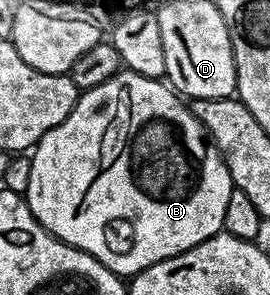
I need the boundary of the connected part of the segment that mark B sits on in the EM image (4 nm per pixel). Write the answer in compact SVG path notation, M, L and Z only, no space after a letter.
M128 71L115 74L111 79L107 79L107 83L99 83L99 87L84 90L78 96L71 115L67 115L67 119L63 119L63 123L59 123L54 129L42 135L32 150L30 181L23 196L29 202L37 222L63 243L81 249L118 275L142 273L147 267L168 257L173 257L176 253L187 251L191 247L211 239L216 233L222 232L227 215L227 199L231 199L234 190L233 180L211 134L203 127L200 119L193 114L192 108L184 103L186 104L164 80L156 77L144 77Z

